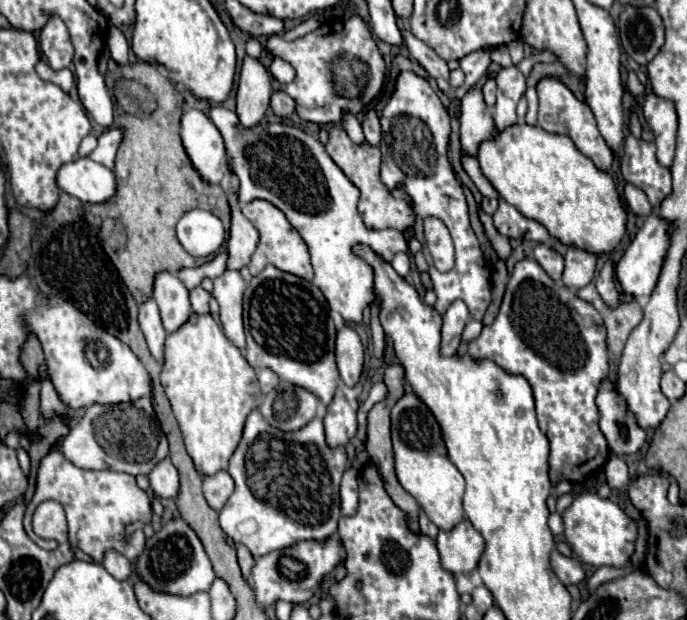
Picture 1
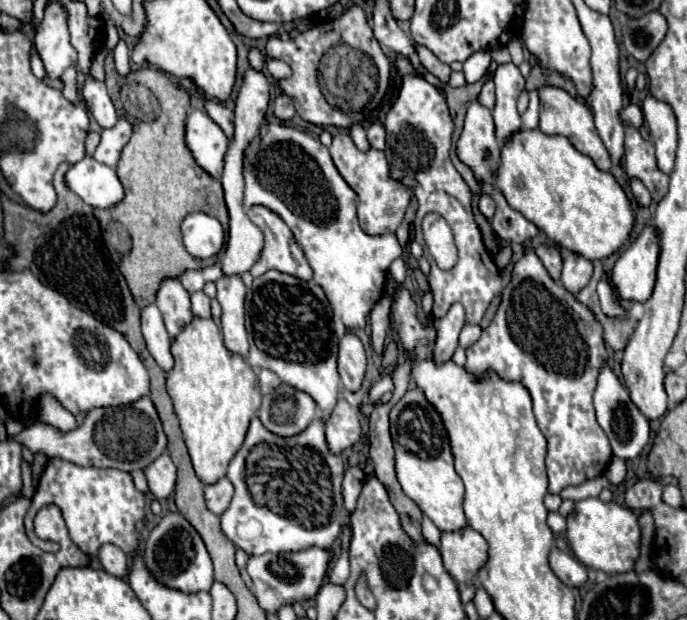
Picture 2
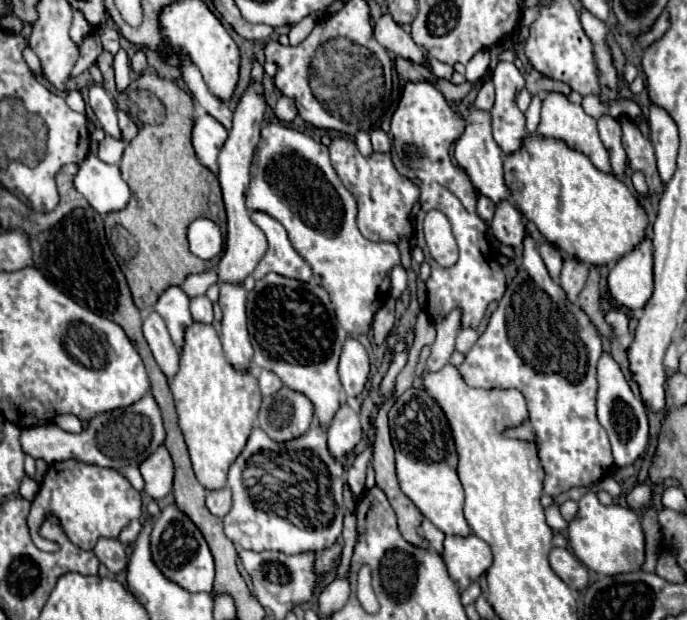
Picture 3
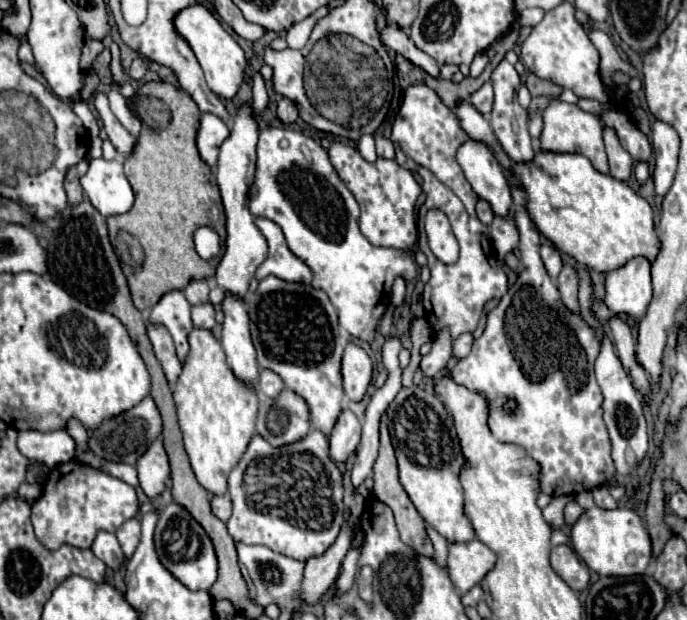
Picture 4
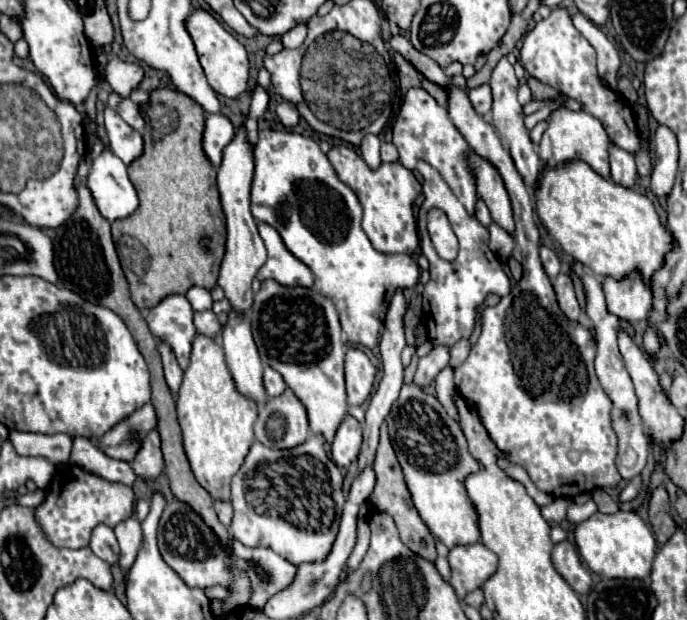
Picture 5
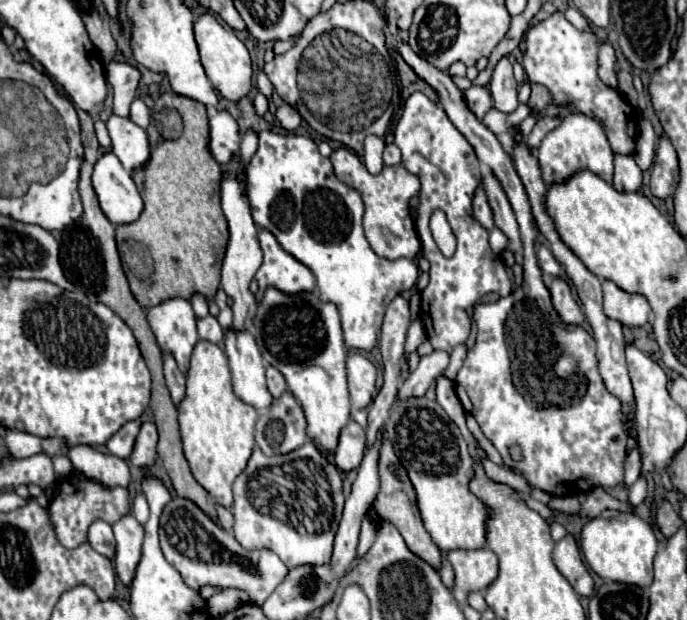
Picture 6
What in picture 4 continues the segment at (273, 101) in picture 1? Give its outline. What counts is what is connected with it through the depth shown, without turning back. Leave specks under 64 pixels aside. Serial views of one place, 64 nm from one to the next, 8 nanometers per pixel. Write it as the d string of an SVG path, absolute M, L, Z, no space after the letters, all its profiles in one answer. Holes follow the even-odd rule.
M282 98L282 100L278 102L276 114L278 114L278 118L280 118L284 124L292 124L292 122L296 122L296 118L298 118L298 110L296 110L294 102L288 100L288 98Z

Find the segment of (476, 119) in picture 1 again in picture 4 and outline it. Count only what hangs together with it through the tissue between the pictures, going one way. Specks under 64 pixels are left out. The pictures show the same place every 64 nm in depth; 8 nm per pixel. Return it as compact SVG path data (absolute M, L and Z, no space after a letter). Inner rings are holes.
M468 138L458 148L456 160L466 174L466 180L472 184L474 192L490 202L494 214L506 216L512 204L512 192L494 150L482 140Z

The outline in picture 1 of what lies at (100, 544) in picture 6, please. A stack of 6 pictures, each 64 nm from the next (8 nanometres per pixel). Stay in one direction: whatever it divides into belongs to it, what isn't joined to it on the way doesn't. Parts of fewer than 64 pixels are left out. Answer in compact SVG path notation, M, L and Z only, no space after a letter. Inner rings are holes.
M112 550L106 552L102 564L116 580L130 580L130 576L132 576L132 564L118 552L112 552Z

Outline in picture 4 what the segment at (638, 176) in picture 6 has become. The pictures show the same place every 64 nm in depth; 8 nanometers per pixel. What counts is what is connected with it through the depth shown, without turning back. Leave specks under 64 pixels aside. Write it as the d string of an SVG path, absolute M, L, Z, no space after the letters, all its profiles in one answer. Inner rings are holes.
M602 122L602 128L604 128L604 144L606 144L606 152L608 152L608 162L610 162L610 176L626 182L632 174L632 158L622 148L622 144L616 136L616 130L606 126L604 122Z

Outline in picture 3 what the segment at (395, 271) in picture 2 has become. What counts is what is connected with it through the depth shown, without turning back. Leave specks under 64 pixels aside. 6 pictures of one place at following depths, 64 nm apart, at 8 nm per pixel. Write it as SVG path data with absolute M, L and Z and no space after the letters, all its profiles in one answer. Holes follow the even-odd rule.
M398 264L392 268L392 286L390 286L390 294L394 298L398 298L406 288L406 270Z

